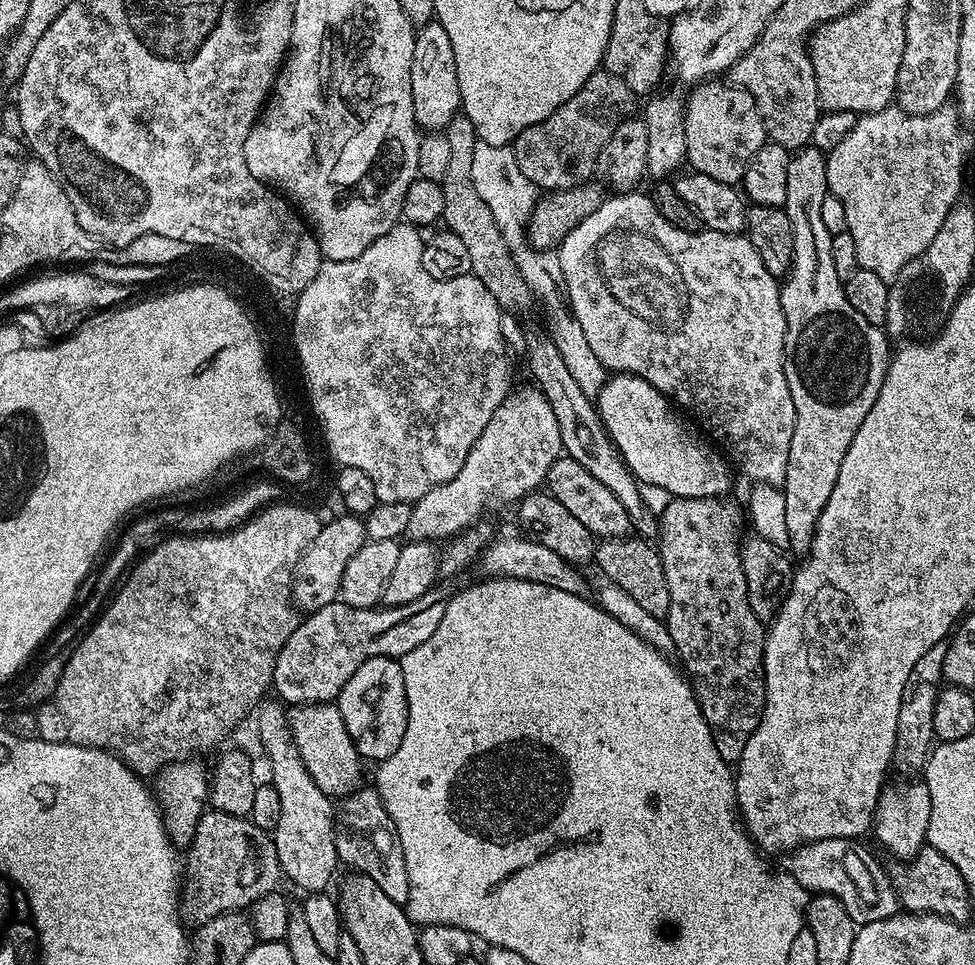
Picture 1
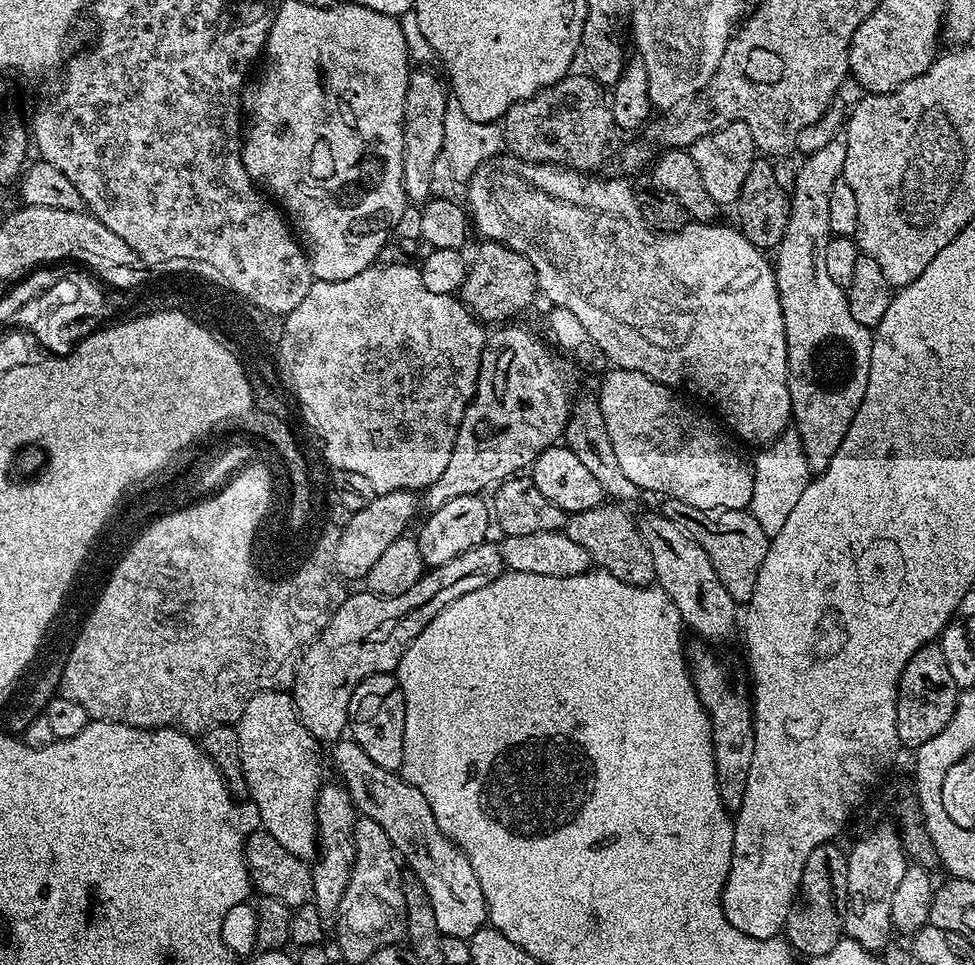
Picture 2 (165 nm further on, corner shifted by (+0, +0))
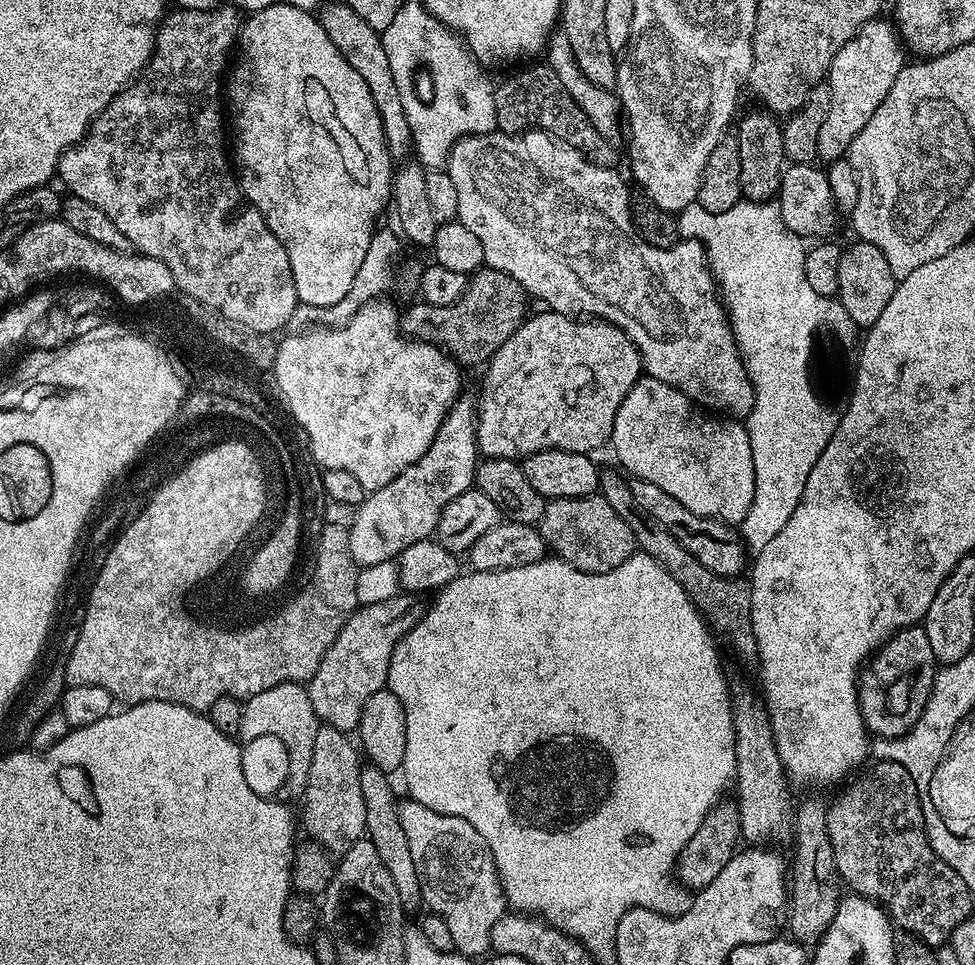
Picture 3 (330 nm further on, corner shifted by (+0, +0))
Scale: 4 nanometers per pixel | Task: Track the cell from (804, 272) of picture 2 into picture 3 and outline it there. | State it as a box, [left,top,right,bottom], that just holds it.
[817,18,906,162]

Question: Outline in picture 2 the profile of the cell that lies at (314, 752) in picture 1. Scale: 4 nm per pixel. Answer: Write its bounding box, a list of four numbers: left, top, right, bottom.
[332,738,488,941]

